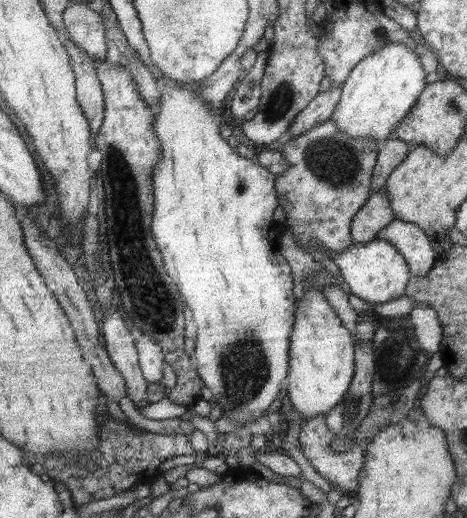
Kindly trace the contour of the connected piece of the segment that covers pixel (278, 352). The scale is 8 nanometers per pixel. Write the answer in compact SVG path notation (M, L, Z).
M162 76L157 80L163 84L163 93L160 95L160 106L154 119L154 136L162 148L162 157L158 159L153 170L153 198L154 212L150 221L150 233L158 246L158 252L162 252L162 262L166 264L166 274L178 284L178 292L182 292L184 302L190 306L192 318L196 322L196 348L194 348L194 359L197 361L199 370L196 372L199 380L212 393L212 399L222 415L239 424L248 424L260 417L262 412L268 408L268 404L276 398L280 380L288 376L288 334L293 330L294 298L292 298L292 278L290 268L284 262L284 258L278 254L278 228L272 224L272 212L276 208L276 197L274 194L274 176L260 164L248 158L240 158L220 136L220 116L206 103L200 99L200 95L188 88L182 88L182 82L174 81L170 77Z

